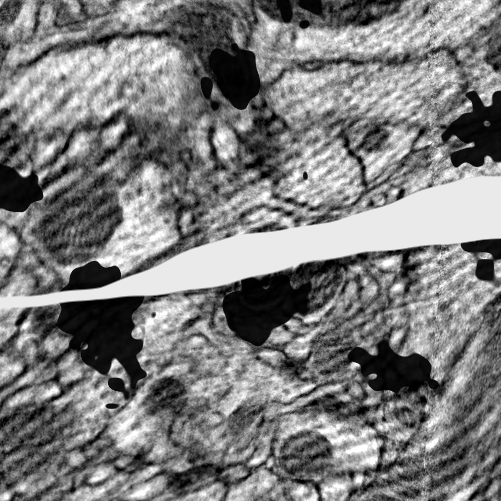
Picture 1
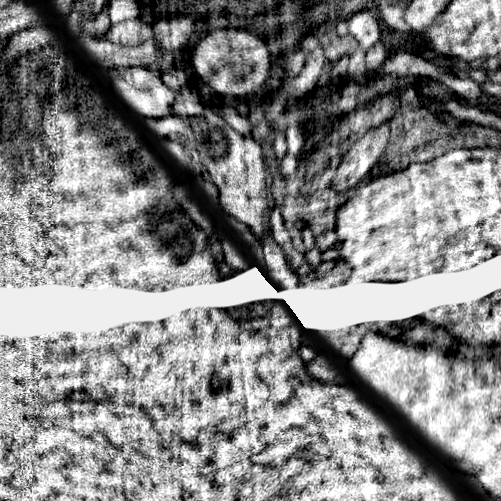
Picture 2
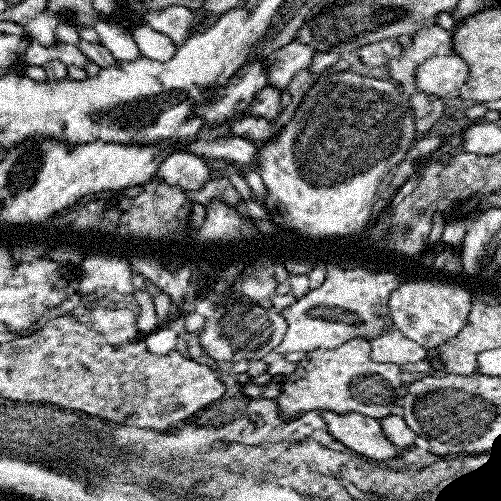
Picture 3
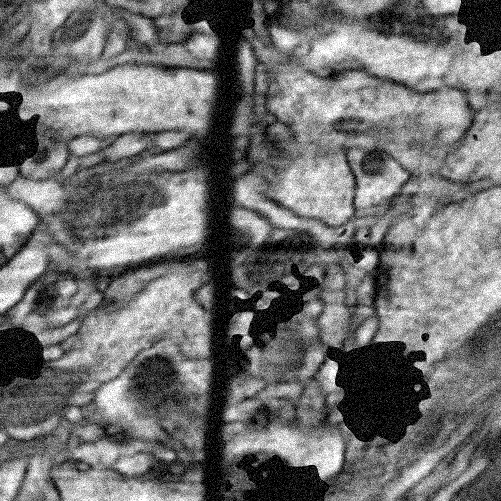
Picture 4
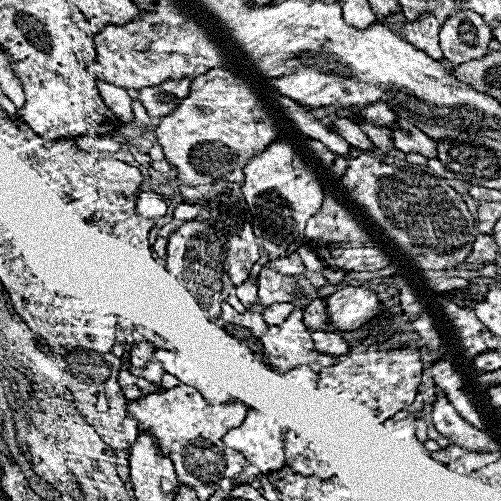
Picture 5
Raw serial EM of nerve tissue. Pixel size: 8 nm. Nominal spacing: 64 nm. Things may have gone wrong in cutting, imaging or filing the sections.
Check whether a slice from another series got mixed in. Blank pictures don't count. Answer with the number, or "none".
2

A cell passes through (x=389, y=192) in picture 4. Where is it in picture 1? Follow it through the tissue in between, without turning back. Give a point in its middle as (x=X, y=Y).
(x=384, y=147)

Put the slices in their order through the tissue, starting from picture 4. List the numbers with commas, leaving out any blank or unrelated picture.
4, 1, 3, 5

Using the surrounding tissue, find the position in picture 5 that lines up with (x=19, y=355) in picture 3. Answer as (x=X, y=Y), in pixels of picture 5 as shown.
(x=18, y=141)

